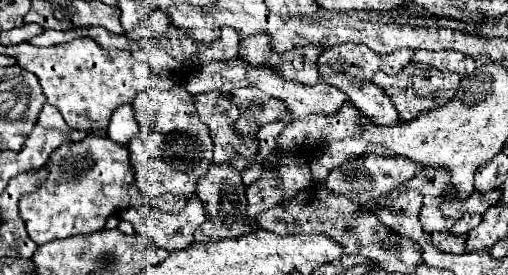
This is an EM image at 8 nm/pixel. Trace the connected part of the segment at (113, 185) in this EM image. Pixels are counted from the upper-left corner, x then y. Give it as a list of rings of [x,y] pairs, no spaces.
[[[87,134],[83,140],[61,144],[49,156],[49,162],[41,168],[49,170],[49,178],[41,184],[41,190],[35,190],[33,194],[23,194],[19,198],[21,218],[25,222],[25,228],[27,228],[29,236],[37,244],[69,238],[69,236],[75,236],[75,234],[97,232],[105,226],[107,216],[117,214],[119,210],[125,210],[125,208],[131,208],[131,206],[139,206],[139,204],[145,202],[145,198],[141,196],[141,192],[137,190],[135,180],[133,180],[133,170],[131,170],[131,164],[129,164],[127,146],[115,144],[105,136]]]

